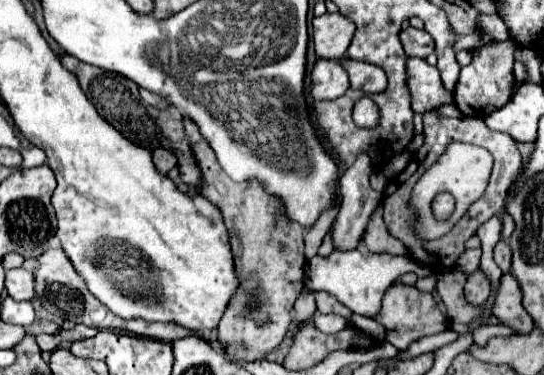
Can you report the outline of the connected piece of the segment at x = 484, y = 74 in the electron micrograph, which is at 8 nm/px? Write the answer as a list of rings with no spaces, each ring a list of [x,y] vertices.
[[[507,39],[491,47],[477,49],[473,53],[473,61],[467,67],[461,67],[461,75],[455,87],[455,105],[461,113],[469,117],[487,117],[489,113],[501,109],[513,95],[515,79],[513,79],[513,51],[515,41]]]

